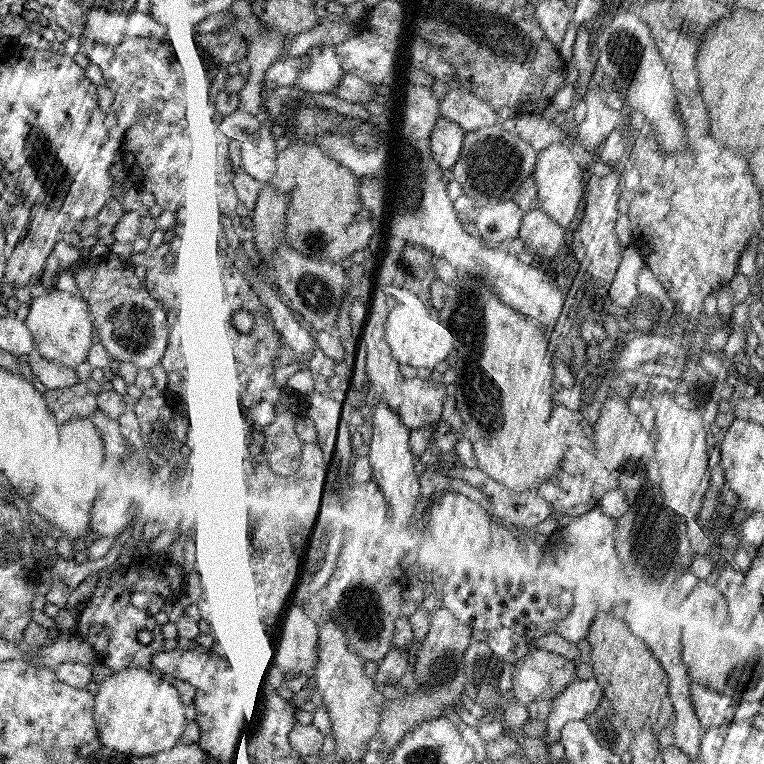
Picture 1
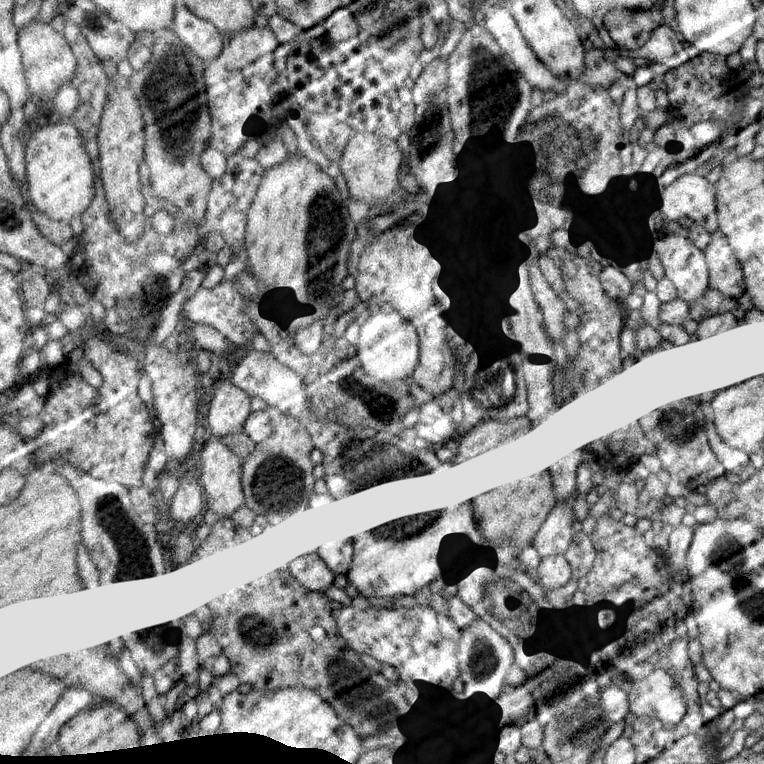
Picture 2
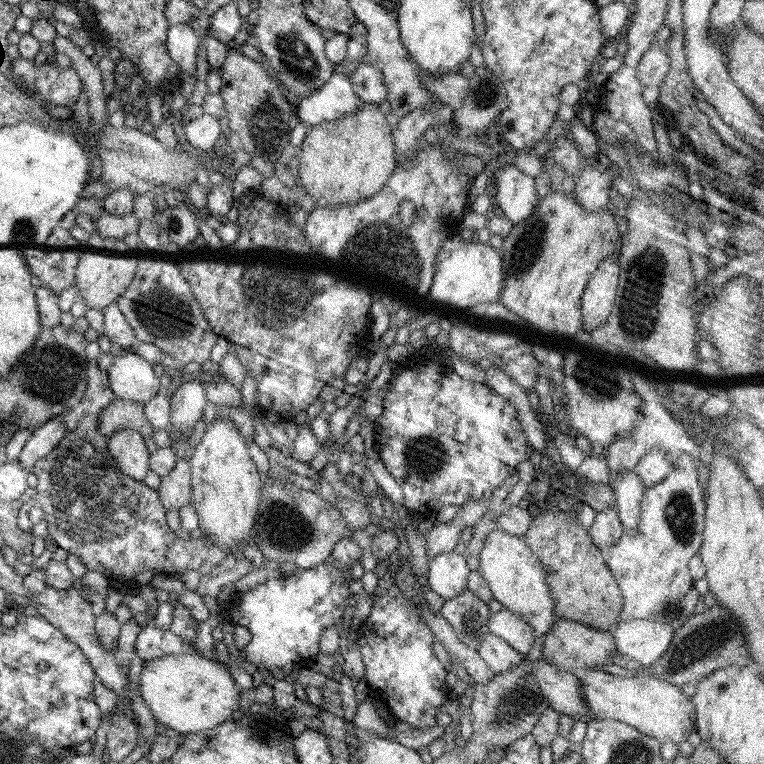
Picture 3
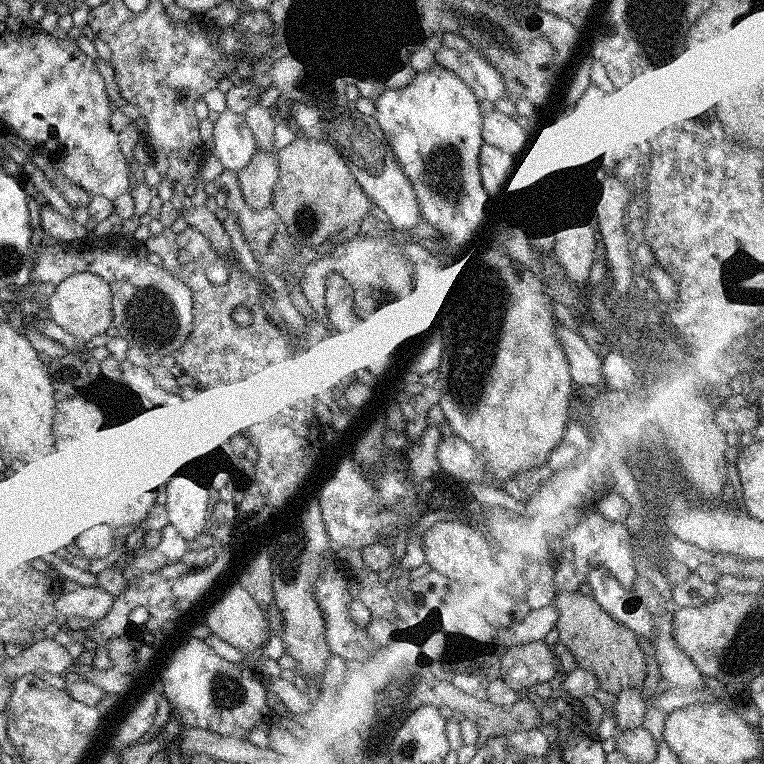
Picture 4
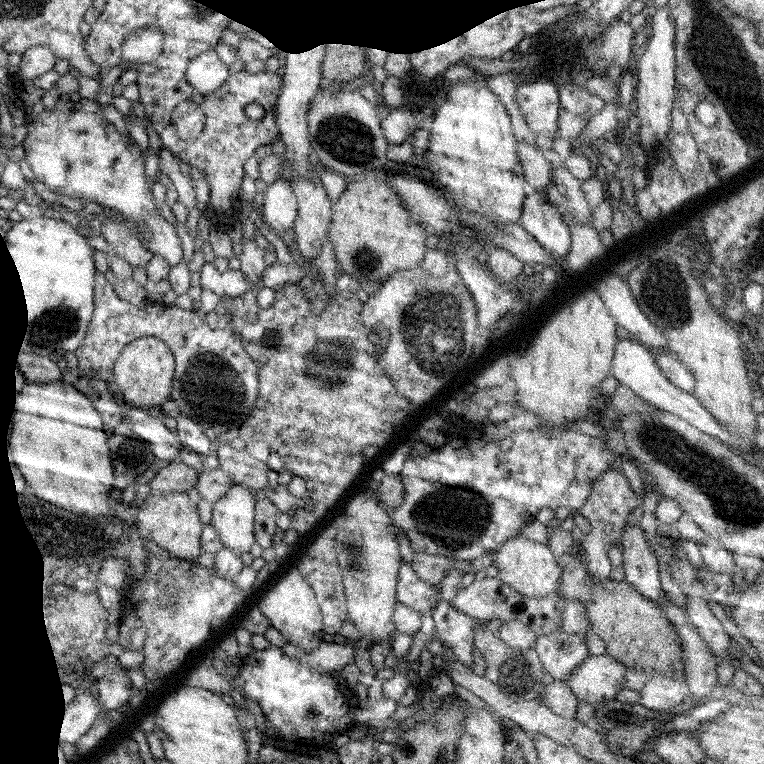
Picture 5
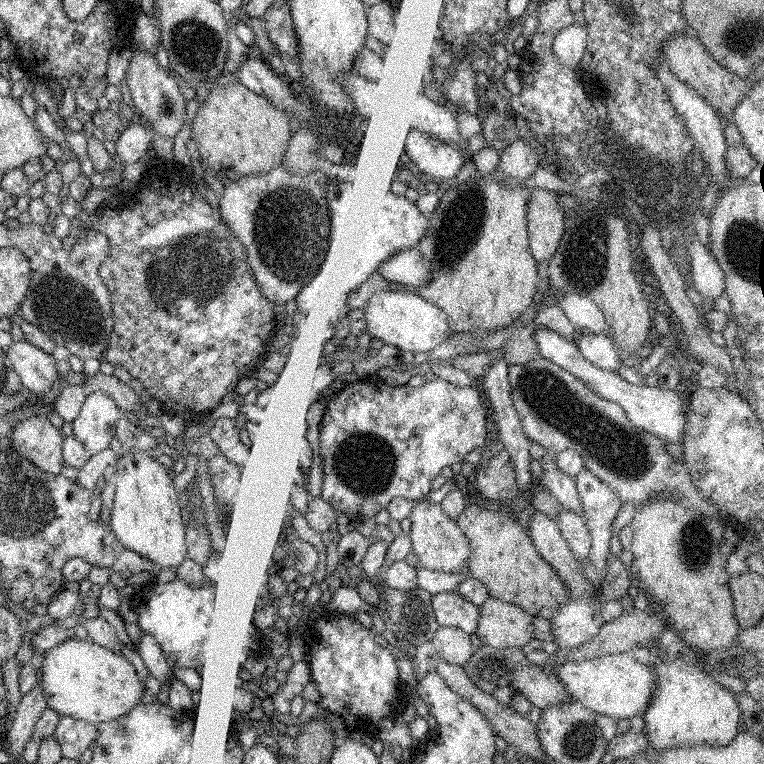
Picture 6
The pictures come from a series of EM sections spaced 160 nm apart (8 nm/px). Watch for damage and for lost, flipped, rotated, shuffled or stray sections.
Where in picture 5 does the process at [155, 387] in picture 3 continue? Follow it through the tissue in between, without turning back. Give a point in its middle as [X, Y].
[165, 444]

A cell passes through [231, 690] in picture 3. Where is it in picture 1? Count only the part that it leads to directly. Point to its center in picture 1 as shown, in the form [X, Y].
[137, 714]

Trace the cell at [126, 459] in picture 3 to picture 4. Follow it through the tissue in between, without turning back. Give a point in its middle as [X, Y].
[85, 429]

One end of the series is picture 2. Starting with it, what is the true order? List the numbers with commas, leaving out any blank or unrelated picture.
2, 1, 4, 5, 6, 3

